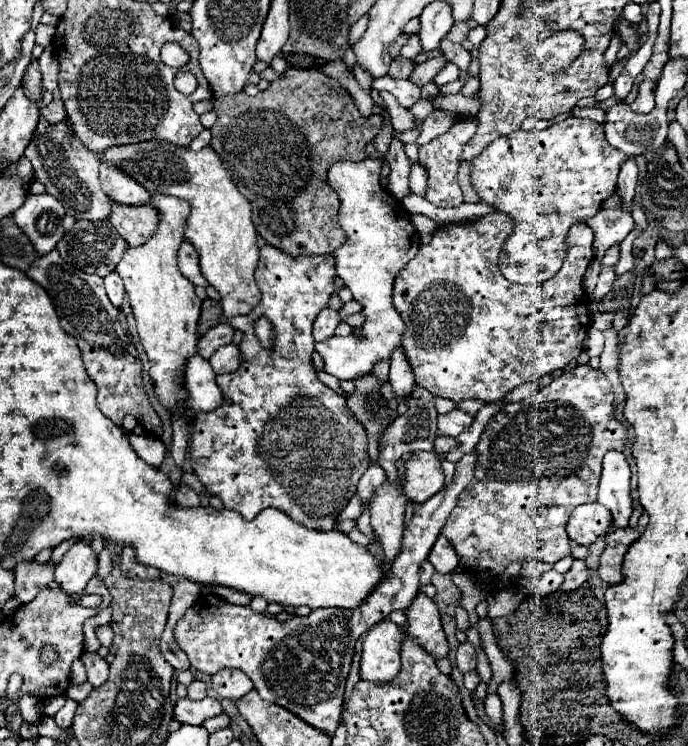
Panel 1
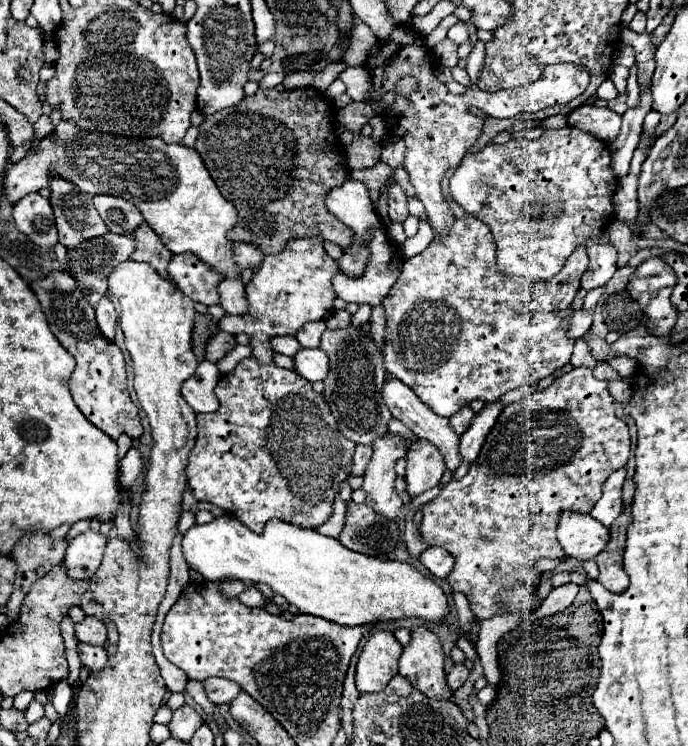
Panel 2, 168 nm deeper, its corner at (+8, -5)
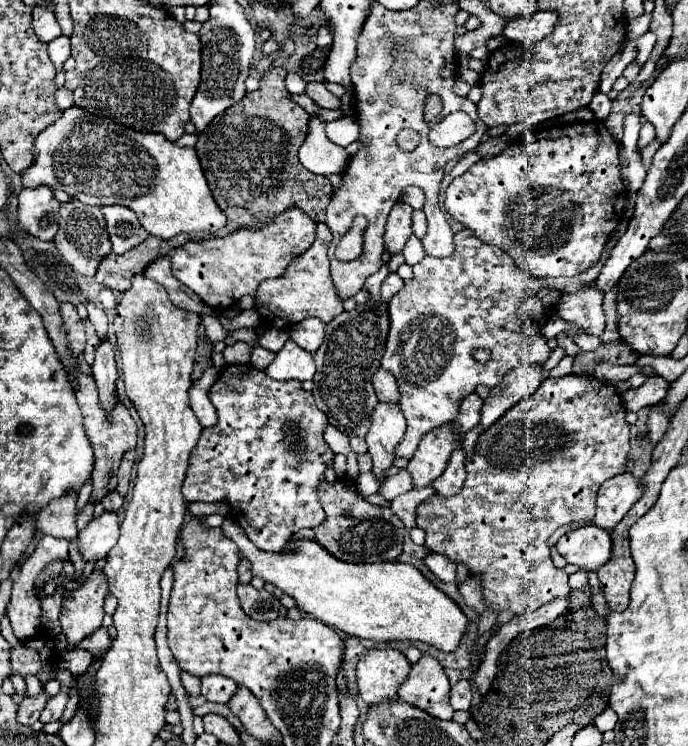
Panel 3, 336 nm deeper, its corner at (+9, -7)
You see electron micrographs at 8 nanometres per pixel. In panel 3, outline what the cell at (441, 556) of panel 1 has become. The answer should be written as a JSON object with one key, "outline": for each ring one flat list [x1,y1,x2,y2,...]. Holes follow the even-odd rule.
{"outline":[[430,552,430,554,424,558,424,564,426,564,442,582,454,582,454,580,456,580,456,564,454,564,450,558]]}

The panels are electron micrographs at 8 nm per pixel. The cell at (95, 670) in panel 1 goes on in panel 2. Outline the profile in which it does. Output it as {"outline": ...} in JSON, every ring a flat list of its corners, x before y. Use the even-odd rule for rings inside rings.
{"outline":[[79,642,77,652,81,658,81,664,85,664,91,672,99,672,107,664,107,658,109,658,105,646,89,646,89,644]]}

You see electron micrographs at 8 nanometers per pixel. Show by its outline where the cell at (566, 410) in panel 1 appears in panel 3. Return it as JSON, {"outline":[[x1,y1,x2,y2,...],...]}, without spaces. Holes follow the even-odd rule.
{"outline":[[568,374,562,378,546,378,542,382,542,386,530,394,526,400,514,404,496,424,492,424,484,434,480,434,478,442,476,442,476,454,484,460,466,460,466,480,462,484,462,490,450,498,444,498,442,494,434,494,432,498,424,500,416,514,416,524,426,532,426,548,430,552,438,552,448,556,450,560,464,564,470,572,470,576,478,578,482,590,484,590,484,604,486,608,494,610,496,614,510,610,514,616,526,614,526,612,534,612,540,606,544,606,546,602,560,598,560,596,568,596,570,594,570,586,568,586,568,574,560,574,560,570,552,564,550,558,550,550,548,550,548,538,554,534,556,528,572,524,572,522,592,522,594,512,596,512,596,494,598,488,612,476,622,474,624,472,624,464,626,464,626,454,630,450,630,426,624,420,626,416,626,408,622,406,622,398,616,392,616,386,600,382,592,376,584,376,584,374]]}

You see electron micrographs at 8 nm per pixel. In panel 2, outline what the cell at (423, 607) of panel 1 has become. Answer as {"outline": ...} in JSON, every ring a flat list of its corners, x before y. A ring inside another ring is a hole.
{"outline":[[427,628,411,632,409,646,403,648,399,660,399,674,407,678,413,688,419,688,427,698,451,700,453,692,445,680,445,656,439,638]]}

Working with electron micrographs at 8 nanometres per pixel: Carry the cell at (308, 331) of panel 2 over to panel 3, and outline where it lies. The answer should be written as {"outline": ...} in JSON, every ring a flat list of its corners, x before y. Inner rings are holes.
{"outline":[[306,318,292,326,290,338,304,350,316,352,324,340,324,322,318,318]]}

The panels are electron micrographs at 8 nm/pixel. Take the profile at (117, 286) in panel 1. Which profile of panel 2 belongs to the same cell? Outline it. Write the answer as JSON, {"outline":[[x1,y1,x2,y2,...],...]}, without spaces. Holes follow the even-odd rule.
{"outline":[[103,298,97,306,97,328,99,328,99,334,105,336,107,342,113,342,115,338,115,326,117,326,117,314,115,314,115,308,111,304,109,298]]}

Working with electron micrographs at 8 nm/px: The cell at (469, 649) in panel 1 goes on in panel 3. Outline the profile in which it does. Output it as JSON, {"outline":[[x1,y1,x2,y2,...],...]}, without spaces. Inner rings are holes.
{"outline":[[458,680,450,690,450,704,454,710,468,710,472,700,472,690,468,680]]}

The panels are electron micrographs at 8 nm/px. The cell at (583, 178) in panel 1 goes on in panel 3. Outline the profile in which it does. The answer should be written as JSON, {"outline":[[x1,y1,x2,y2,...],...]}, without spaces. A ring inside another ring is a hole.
{"outline":[[592,121,588,123,570,123,566,125,554,125,548,128,541,128,535,131,526,132,513,139,509,146,500,152,498,156,490,156,490,158,480,158,474,166,470,166,462,176,454,178,452,184,446,190,446,202,444,202,448,214,462,222,466,228,470,228,482,242,486,244,494,244,498,248,502,248,506,254,512,256,512,260,516,262,516,266,524,272,528,272,534,278,548,278,548,276,576,276,582,274,586,268,590,268,592,264,598,262,604,242,608,240,610,232,614,232,618,220,622,218,624,212,624,184,620,178,620,170,618,170,618,142,610,136,610,132,606,130,603,121]]}

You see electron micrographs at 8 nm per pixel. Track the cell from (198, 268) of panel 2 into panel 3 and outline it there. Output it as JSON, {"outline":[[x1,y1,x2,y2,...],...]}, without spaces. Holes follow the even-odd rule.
{"outline":[[288,208,260,230,242,228,224,238,208,238,202,242,190,240,184,246,178,246,170,256,172,274,206,306,224,312,242,296,254,296,262,280,280,276,296,254,308,250,308,246,314,242,314,234,316,224,302,210]]}

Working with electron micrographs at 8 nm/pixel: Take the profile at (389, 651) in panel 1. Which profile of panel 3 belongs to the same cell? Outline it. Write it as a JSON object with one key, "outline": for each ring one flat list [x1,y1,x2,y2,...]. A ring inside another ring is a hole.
{"outline":[[370,648,356,666,360,698,366,704,378,704,384,698,396,698,398,686,410,672,410,662,400,650]]}

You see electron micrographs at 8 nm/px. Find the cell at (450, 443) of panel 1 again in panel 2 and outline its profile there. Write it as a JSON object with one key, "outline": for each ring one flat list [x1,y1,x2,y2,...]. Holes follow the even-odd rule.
{"outline":[[395,378,385,380,383,390,381,390,381,396,383,396,383,402,387,404,387,408,391,410,393,418,401,420,409,430,415,432,417,438,429,440,429,442,433,442,441,450,449,472,455,472,459,468,459,464,463,462,463,458,459,454,459,434,455,434,455,430,451,428,451,424,449,424,447,418,435,416,435,412,431,412,421,400,417,400,417,396,415,396,415,392,411,392,411,388,407,388,403,382,399,382]]}

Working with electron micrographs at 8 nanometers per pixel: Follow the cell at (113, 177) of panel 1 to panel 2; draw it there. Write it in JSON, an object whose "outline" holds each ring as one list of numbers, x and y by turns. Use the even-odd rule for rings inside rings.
{"outline":[[95,196,93,204,113,234,131,234,143,224,141,212,127,200,115,196]]}

